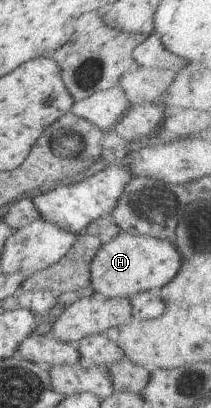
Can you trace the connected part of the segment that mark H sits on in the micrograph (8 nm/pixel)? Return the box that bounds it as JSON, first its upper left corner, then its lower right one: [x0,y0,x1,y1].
[92,233,182,298]

